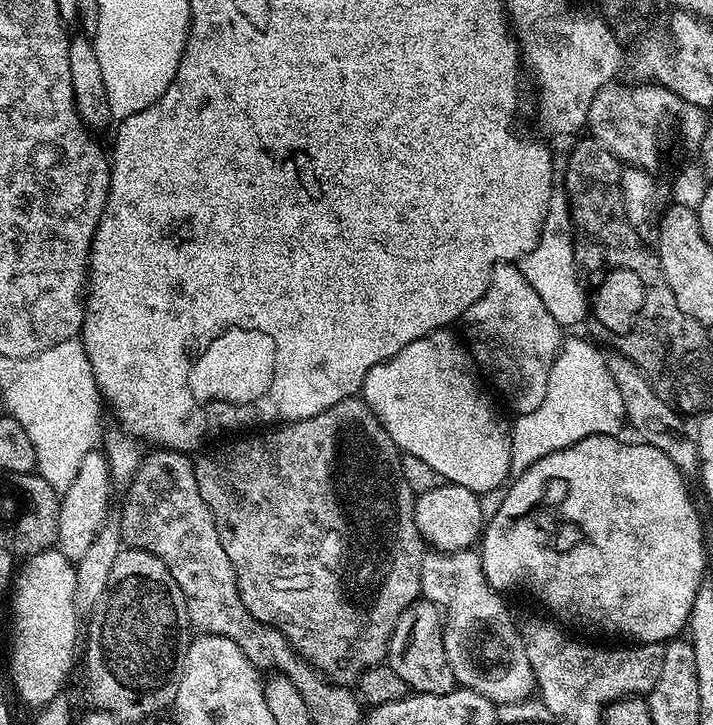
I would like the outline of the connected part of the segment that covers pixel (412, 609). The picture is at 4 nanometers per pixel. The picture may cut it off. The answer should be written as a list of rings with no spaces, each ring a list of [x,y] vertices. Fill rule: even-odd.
[[[421,598],[402,610],[402,618],[398,618],[398,626],[394,626],[394,634],[388,643],[386,663],[413,693],[446,694],[457,687],[452,667],[446,658],[442,613],[436,605]]]

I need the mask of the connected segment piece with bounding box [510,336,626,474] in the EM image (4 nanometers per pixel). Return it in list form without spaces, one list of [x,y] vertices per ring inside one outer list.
[[[572,336],[560,345],[560,353],[554,358],[550,378],[546,386],[546,398],[542,398],[542,406],[538,410],[521,412],[511,421],[512,437],[510,438],[510,473],[519,474],[527,470],[531,464],[554,454],[563,448],[582,442],[582,438],[591,436],[619,437],[626,428],[622,394],[618,394],[618,386],[614,386],[614,378],[606,363],[605,353],[600,353],[591,339]]]

